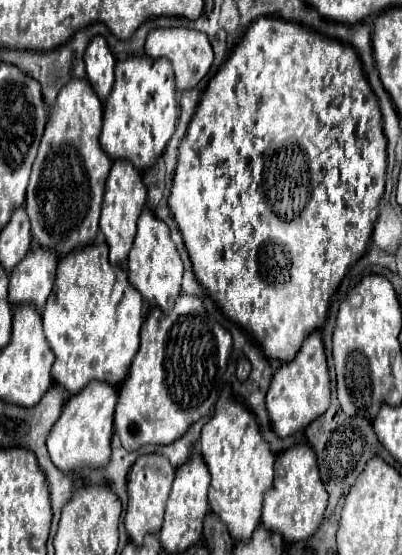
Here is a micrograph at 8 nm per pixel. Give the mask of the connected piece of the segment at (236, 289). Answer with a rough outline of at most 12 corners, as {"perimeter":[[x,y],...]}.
{"perimeter":[[260,17],[168,205],[290,361],[368,249],[380,105],[350,45]]}

